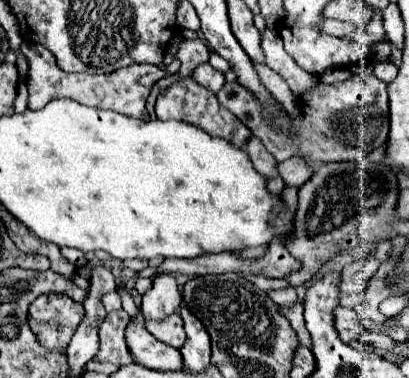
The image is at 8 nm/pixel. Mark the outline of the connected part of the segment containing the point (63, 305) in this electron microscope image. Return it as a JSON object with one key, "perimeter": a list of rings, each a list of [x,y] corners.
{"perimeter":[[[46,293],[30,305],[28,321],[40,345],[64,351],[82,317],[84,307],[80,303],[62,293]]]}

